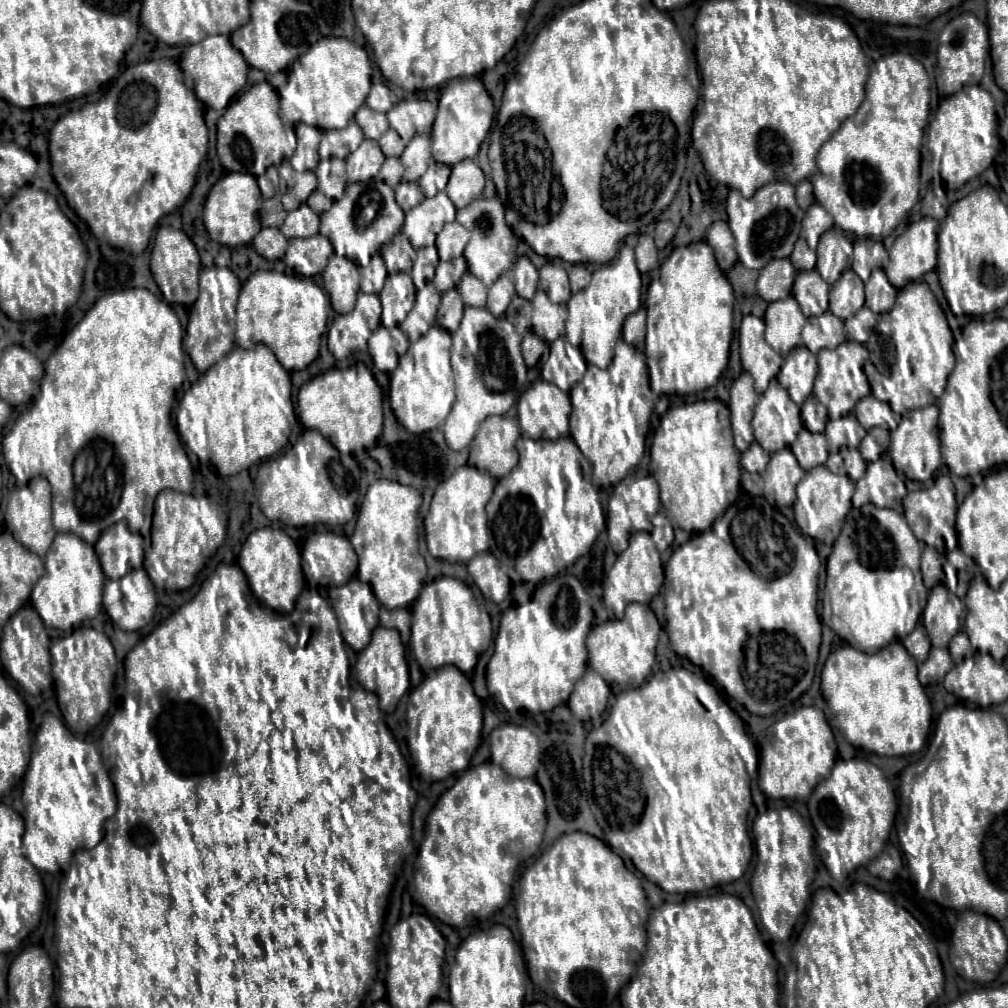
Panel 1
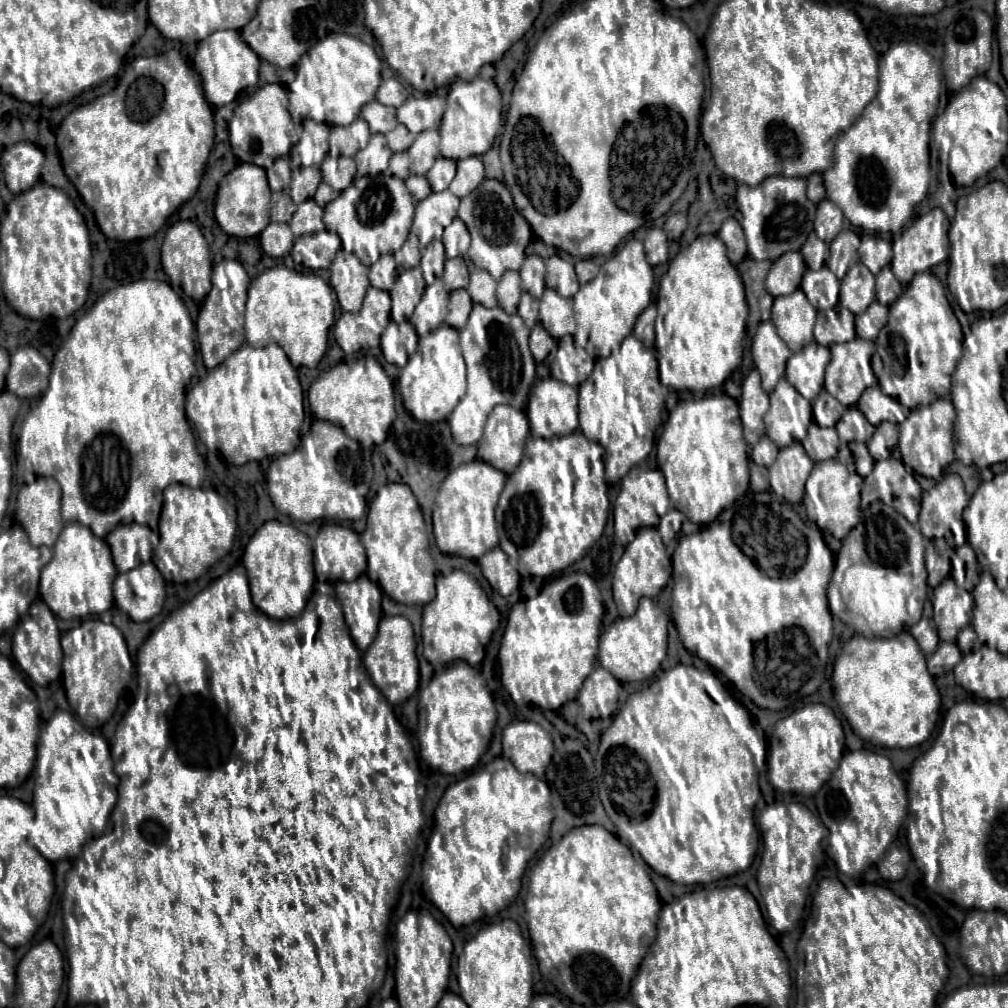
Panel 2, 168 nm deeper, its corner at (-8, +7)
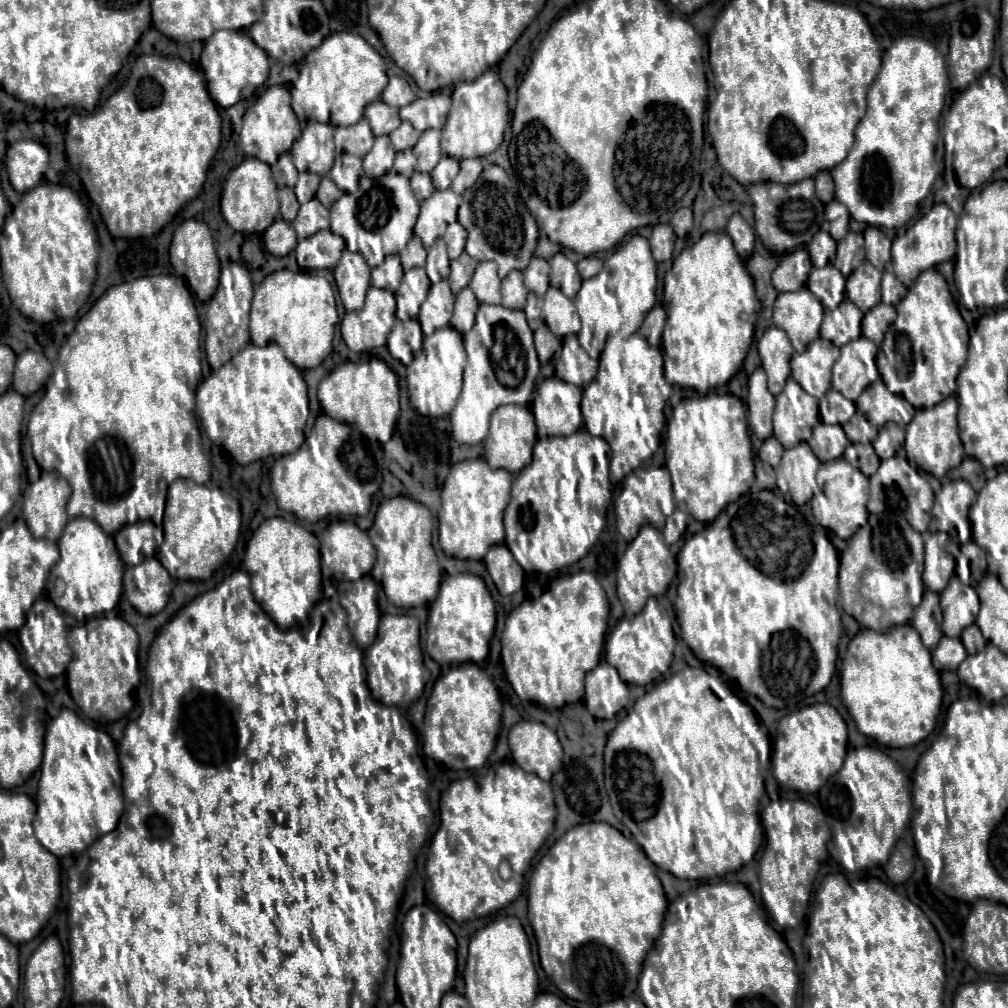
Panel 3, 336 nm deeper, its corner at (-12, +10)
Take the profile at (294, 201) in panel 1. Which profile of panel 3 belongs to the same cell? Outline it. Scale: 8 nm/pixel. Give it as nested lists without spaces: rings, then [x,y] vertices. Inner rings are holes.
[[[301,172],[299,174],[299,182],[295,184],[294,192],[297,200],[301,204],[309,202],[311,198],[315,198],[315,192],[319,188],[319,182],[321,182],[321,176],[319,174],[313,174],[313,172]]]

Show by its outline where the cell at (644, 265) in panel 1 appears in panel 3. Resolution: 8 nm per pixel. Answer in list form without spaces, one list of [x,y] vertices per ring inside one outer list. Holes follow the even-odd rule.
[[[657,224],[657,226],[653,228],[651,238],[649,238],[653,258],[655,258],[657,262],[671,260],[671,256],[673,256],[673,242],[675,242],[673,228],[671,228],[669,224]]]

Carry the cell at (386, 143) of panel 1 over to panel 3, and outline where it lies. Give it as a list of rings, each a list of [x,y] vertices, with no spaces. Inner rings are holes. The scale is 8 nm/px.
[[[401,122],[401,126],[395,132],[389,134],[389,138],[391,138],[391,142],[393,142],[393,146],[397,150],[413,148],[417,144],[419,136],[421,136],[421,132],[417,132],[415,128],[411,128],[411,124],[407,124],[407,122]]]

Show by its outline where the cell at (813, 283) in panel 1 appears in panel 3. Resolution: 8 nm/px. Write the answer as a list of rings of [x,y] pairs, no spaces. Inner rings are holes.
[[[831,264],[825,268],[813,268],[807,280],[807,288],[827,310],[835,310],[845,298],[845,276]]]

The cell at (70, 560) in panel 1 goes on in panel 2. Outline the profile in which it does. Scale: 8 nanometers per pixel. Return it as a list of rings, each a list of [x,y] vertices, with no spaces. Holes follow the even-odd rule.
[[[69,523],[53,547],[53,559],[41,571],[39,593],[49,609],[61,619],[101,615],[113,605],[115,577],[117,569],[113,565],[107,541],[93,535],[93,531],[81,523]]]

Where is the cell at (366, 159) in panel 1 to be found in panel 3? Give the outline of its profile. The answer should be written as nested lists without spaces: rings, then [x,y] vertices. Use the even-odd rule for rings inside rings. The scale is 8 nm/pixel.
[[[377,136],[373,148],[363,158],[363,170],[371,178],[381,178],[391,170],[393,160],[395,160],[395,148],[389,136]]]

